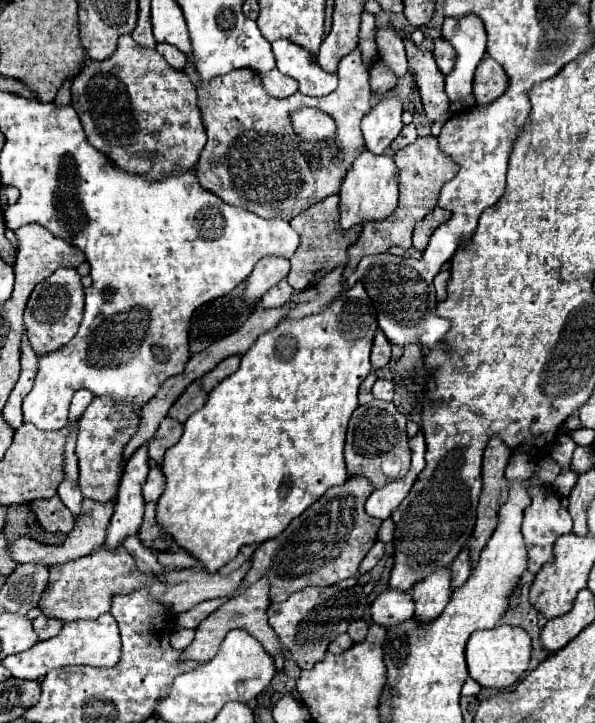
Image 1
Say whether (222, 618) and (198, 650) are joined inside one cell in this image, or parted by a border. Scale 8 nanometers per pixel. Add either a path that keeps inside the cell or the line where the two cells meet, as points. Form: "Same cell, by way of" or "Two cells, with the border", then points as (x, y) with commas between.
Same cell, by way of (212, 636)

